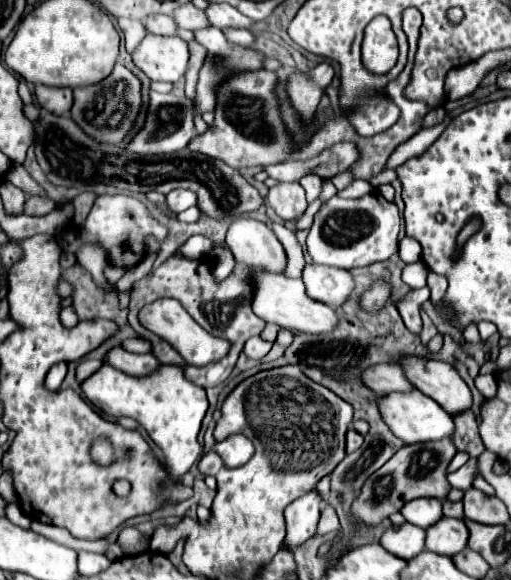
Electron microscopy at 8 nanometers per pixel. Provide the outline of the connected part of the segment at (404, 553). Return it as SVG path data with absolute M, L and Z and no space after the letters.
M403 522L401 526L387 528L385 534L381 536L381 544L391 554L403 560L411 560L413 556L425 550L425 530L415 524Z

